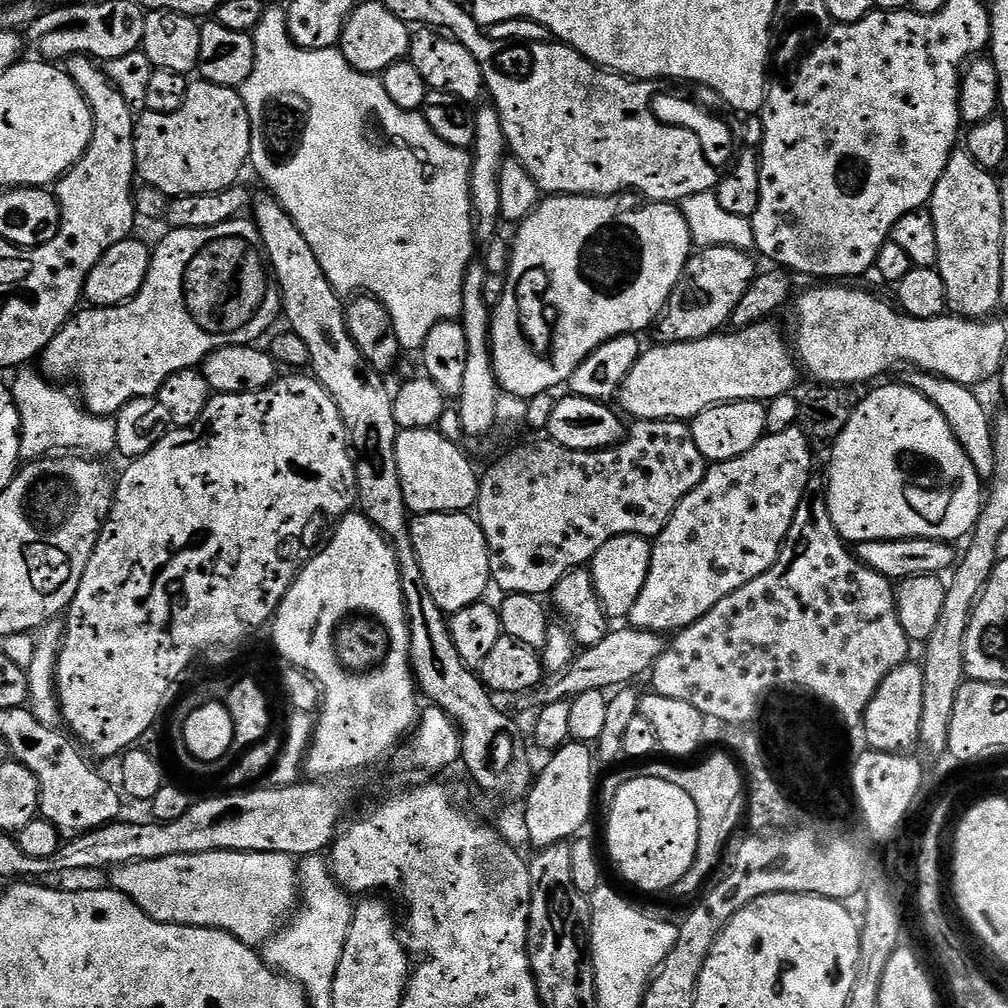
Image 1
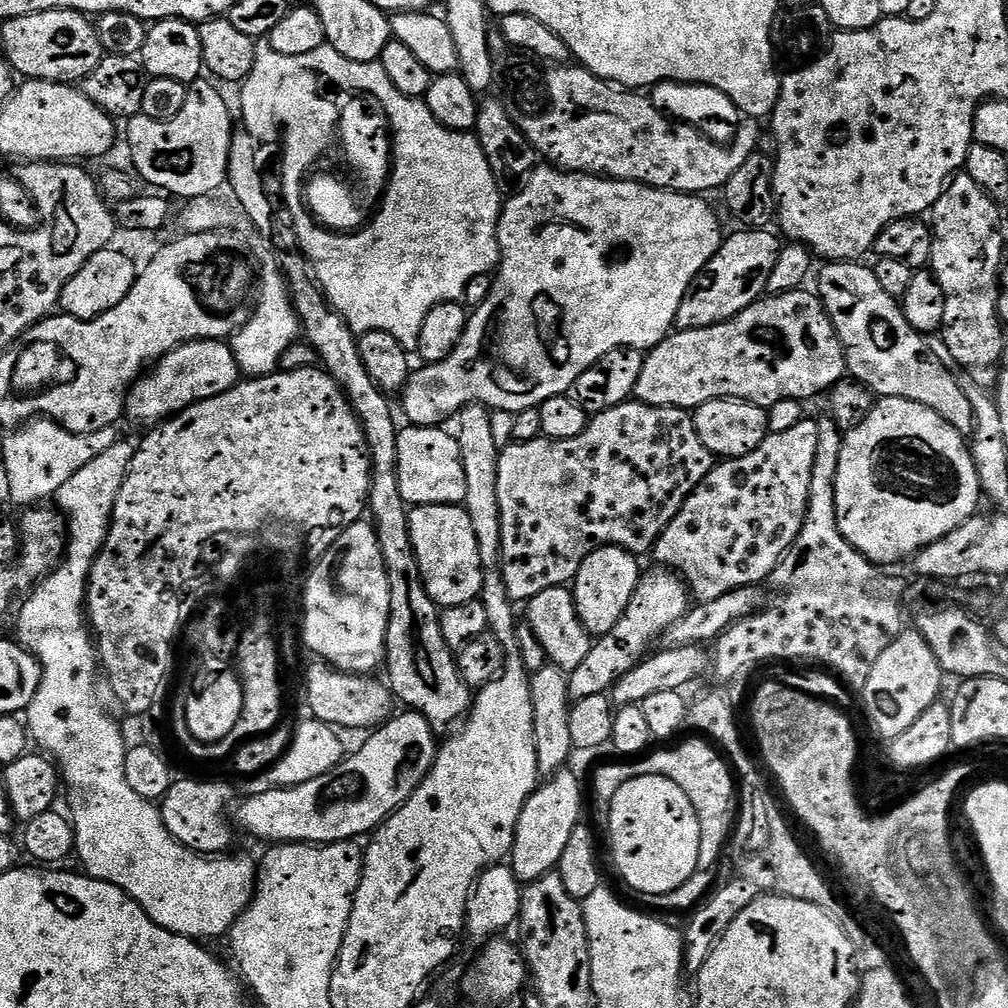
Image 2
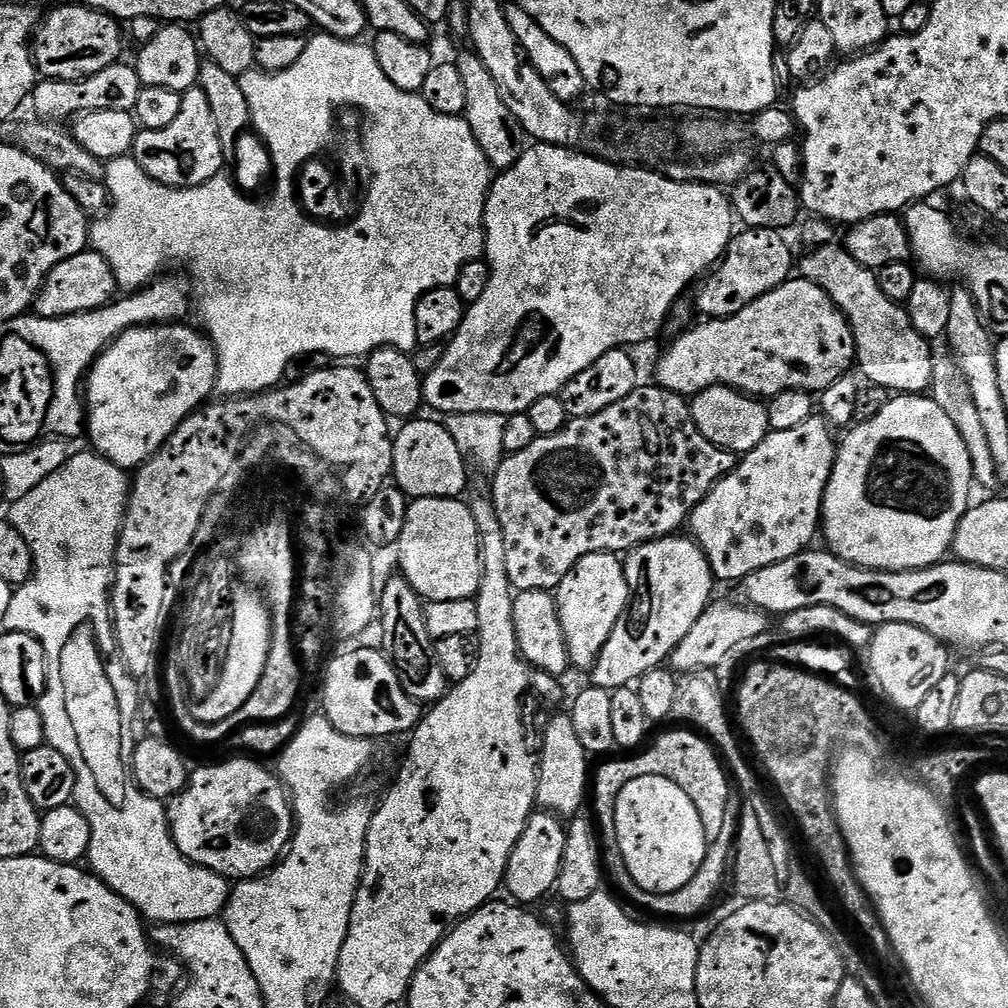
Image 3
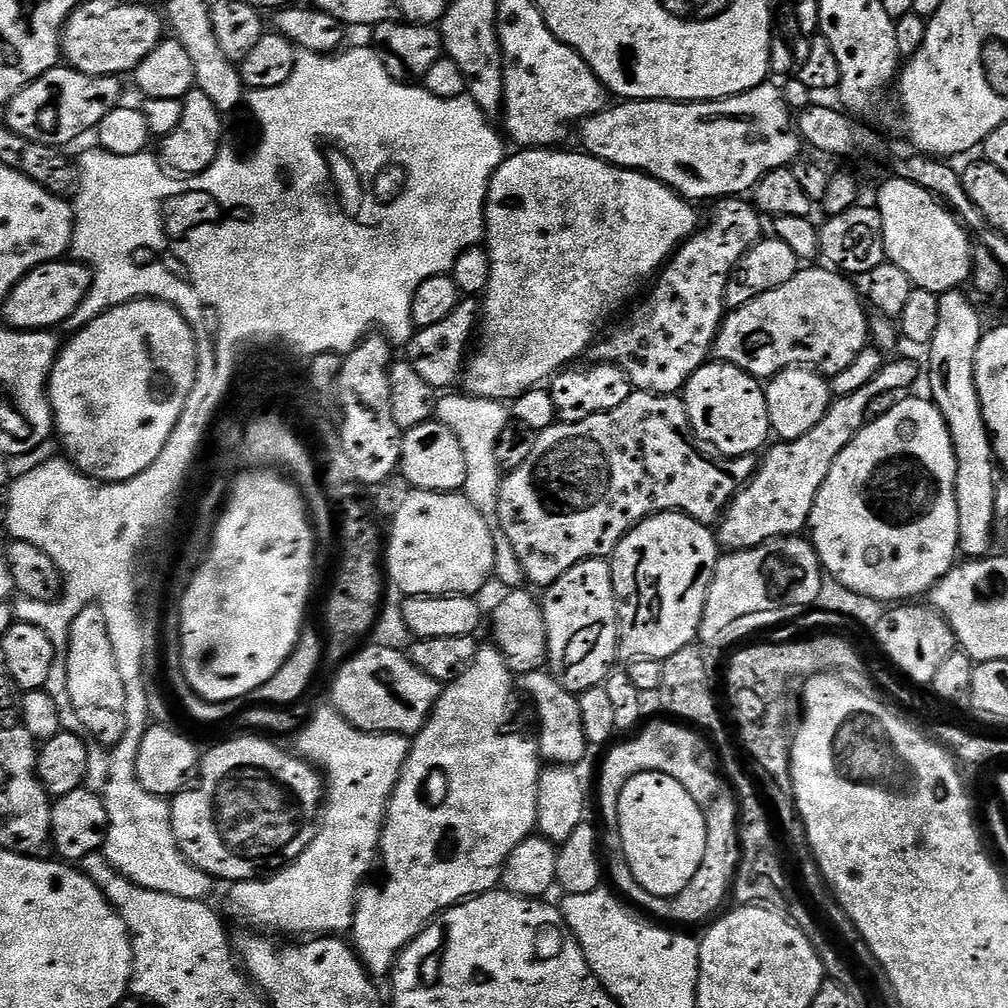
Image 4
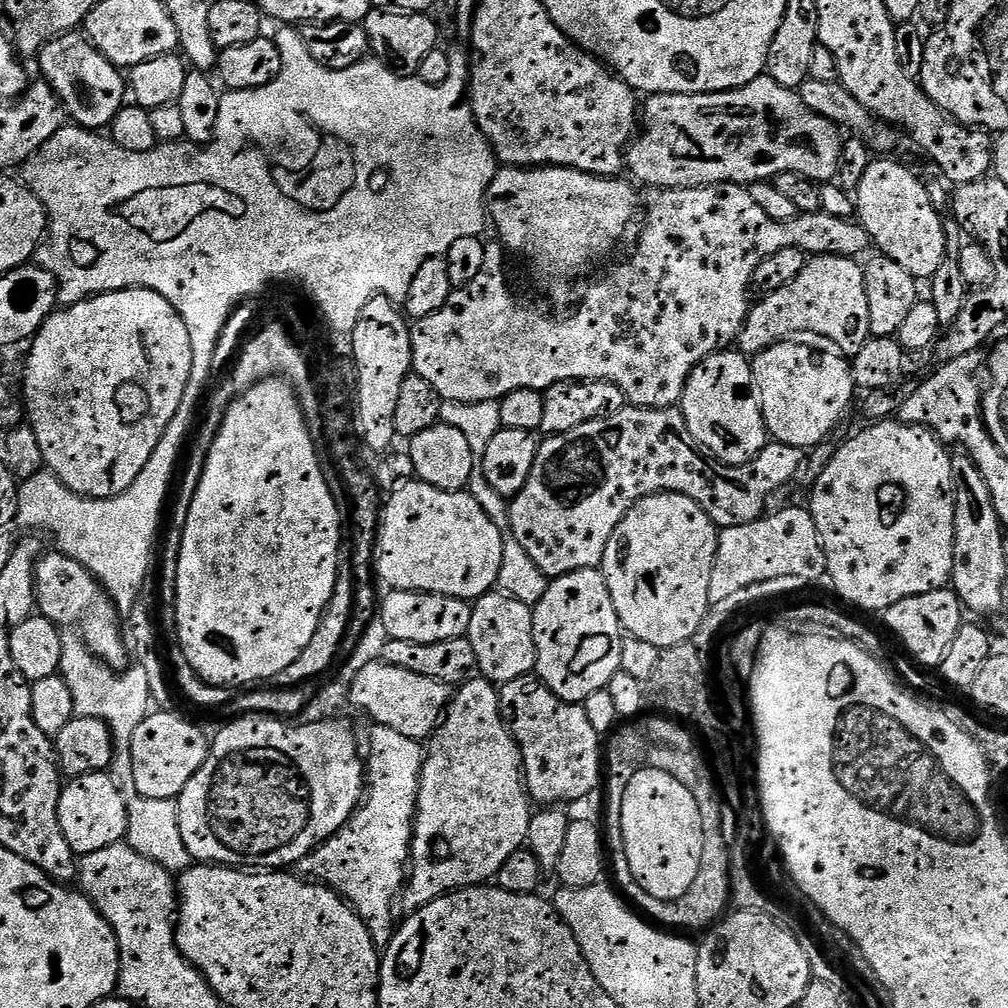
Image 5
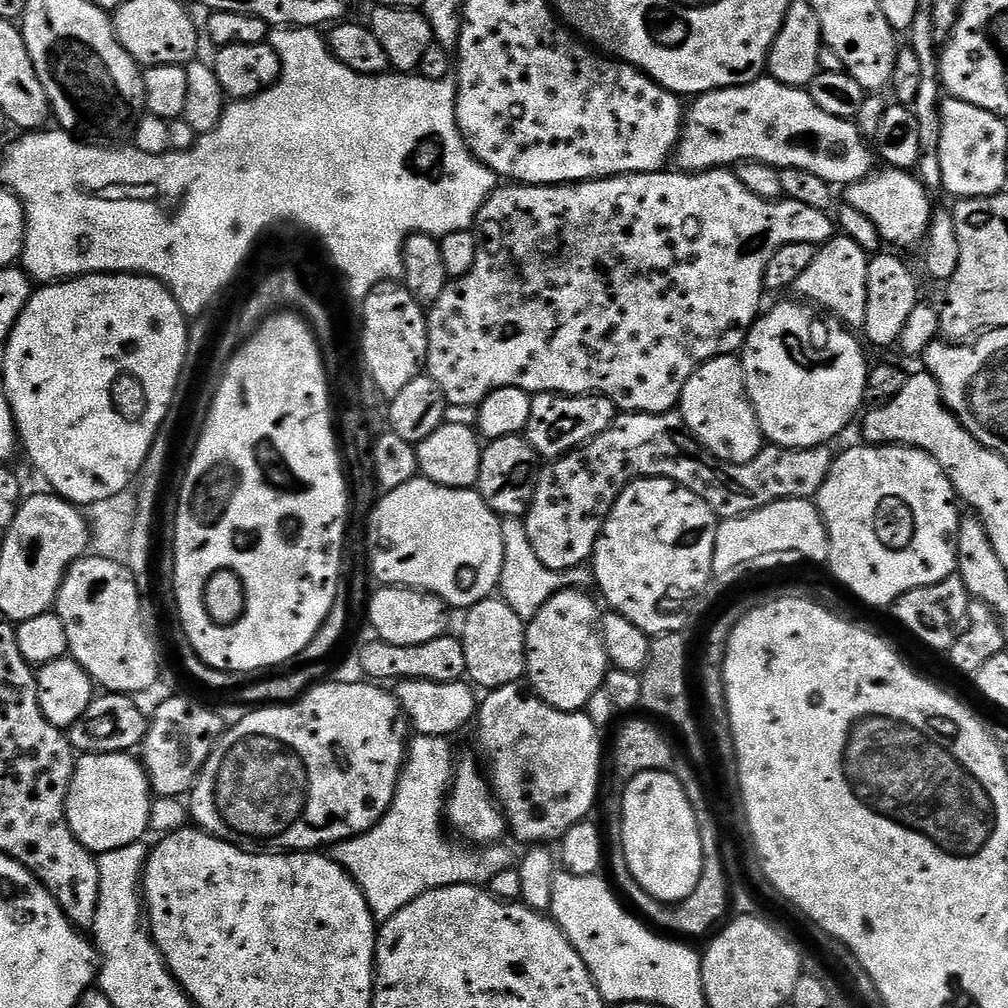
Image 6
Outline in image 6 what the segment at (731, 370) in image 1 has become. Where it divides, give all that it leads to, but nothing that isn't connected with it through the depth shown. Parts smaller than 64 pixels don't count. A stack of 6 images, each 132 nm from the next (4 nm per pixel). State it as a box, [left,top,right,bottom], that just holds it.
[794,234,869,329]

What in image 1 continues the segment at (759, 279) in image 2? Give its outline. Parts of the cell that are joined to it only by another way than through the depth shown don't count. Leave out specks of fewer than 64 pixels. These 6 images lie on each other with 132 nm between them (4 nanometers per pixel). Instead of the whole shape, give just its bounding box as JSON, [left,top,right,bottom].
[658,246,758,343]

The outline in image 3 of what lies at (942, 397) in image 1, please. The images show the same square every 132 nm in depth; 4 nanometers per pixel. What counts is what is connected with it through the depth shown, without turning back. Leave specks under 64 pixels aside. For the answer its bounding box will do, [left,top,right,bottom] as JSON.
[798,242,932,394]

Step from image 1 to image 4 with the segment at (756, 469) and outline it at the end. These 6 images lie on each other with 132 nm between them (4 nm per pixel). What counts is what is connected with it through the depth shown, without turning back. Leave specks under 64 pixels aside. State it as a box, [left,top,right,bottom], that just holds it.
[718,359,922,552]

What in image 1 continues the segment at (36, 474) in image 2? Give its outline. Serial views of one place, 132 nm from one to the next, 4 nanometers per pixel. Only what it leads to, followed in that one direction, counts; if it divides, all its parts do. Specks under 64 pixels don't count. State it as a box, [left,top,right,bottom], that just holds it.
[10,370,117,462]

